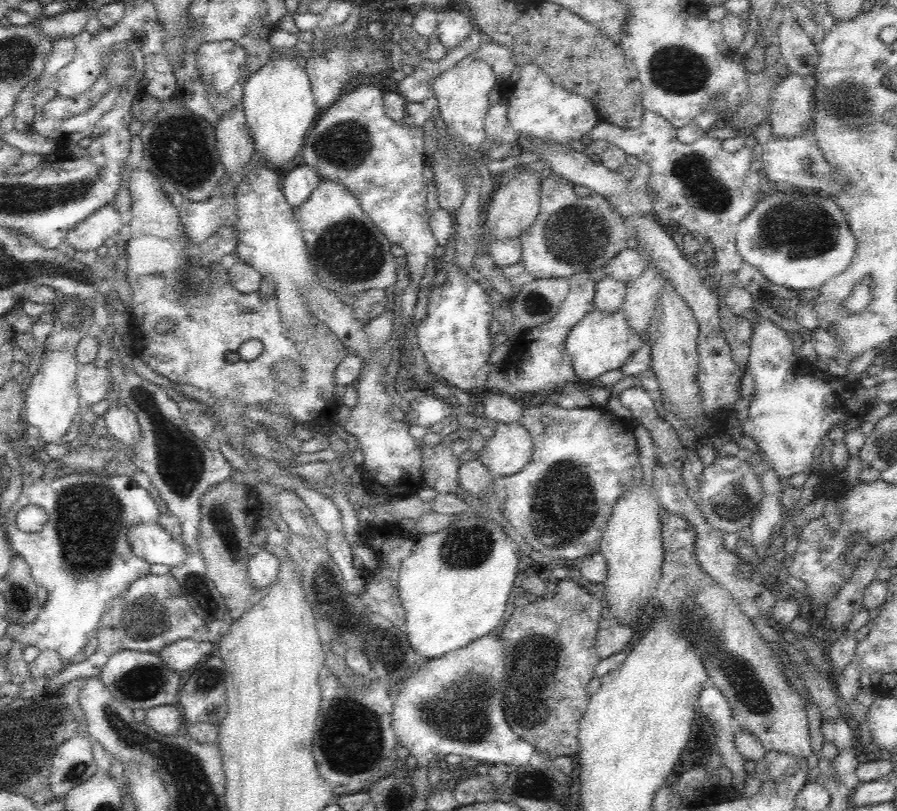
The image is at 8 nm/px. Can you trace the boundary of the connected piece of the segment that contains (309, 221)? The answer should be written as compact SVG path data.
M322 178L318 186L310 193L308 200L295 207L294 217L302 231L308 258L312 263L317 282L323 283L341 296L358 294L371 288L384 290L388 286L399 286L395 257L390 253L392 243L388 242L373 221L360 209L358 199L339 182Z

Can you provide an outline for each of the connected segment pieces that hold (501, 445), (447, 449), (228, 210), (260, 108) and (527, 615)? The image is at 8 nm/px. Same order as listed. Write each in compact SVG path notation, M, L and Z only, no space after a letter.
M519 421L497 422L494 435L485 441L484 448L475 455L495 476L520 472L533 453L531 434Z
M442 441L436 446L425 445L422 452L423 486L430 486L439 493L457 493L460 460L451 451L452 442Z
M235 193L232 197L220 196L220 198L216 198L215 194L213 198L208 198L204 202L192 202L190 199L184 197L183 203L178 207L178 211L185 241L190 250L193 250L222 226L231 225L233 222L236 222Z
M271 57L245 83L242 104L254 147L262 156L262 163L272 166L272 169L292 162L300 155L304 138L321 112L316 107L310 78L299 58Z
M567 578L559 580L555 591L551 595L545 595L542 598L529 602L528 604L522 604L514 607L514 612L510 616L510 619L506 624L500 626L500 639L504 645L506 645L505 653L506 657L506 670L505 688L503 689L503 711L504 716L507 718L507 723L510 728L526 742L529 742L536 753L540 754L545 760L554 760L556 757L575 757L579 751L579 740L577 732L579 729L579 722L587 709L589 704L589 697L587 696L586 686L588 682L594 678L595 668L601 661L600 655L595 651L595 640L597 631L599 630L598 623L601 620L601 610L604 608L604 601L596 598L596 596L590 594L585 587L579 586L572 579Z

